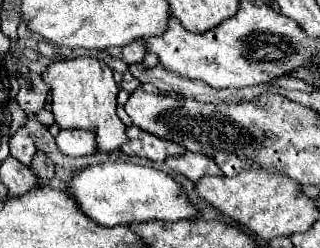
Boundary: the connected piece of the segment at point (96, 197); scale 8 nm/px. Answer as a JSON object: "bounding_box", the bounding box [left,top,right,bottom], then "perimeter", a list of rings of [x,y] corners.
{"bounding_box":[66,161,196,227],"perimeter":[[[106,161],[100,165],[84,167],[70,177],[66,191],[86,217],[104,227],[130,225],[134,221],[150,219],[180,221],[192,219],[196,215],[196,209],[188,203],[186,195],[180,191],[180,185],[170,175],[160,169],[134,163]]]}

